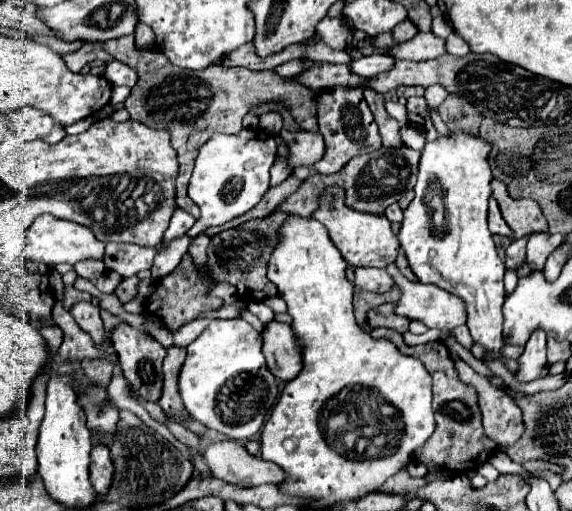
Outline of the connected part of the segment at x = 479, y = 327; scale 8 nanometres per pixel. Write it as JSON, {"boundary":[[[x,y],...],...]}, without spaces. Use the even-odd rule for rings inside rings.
{"boundary":[[[466,131],[448,133],[448,135],[438,137],[436,141],[428,141],[420,157],[420,173],[418,173],[418,181],[414,187],[416,197],[404,209],[402,229],[398,233],[400,245],[408,257],[412,271],[420,279],[420,283],[432,283],[432,285],[446,289],[452,295],[458,295],[464,301],[466,311],[476,313],[476,321],[466,321],[466,325],[470,329],[474,343],[480,343],[490,351],[490,355],[484,357],[484,361],[498,359],[498,351],[504,345],[502,305],[506,299],[506,291],[502,283],[504,263],[496,253],[496,245],[492,241],[492,233],[488,231],[488,219],[486,219],[488,199],[492,193],[490,181],[494,179],[490,165],[488,165],[490,149],[492,149],[490,141],[478,135],[466,133]]]}

